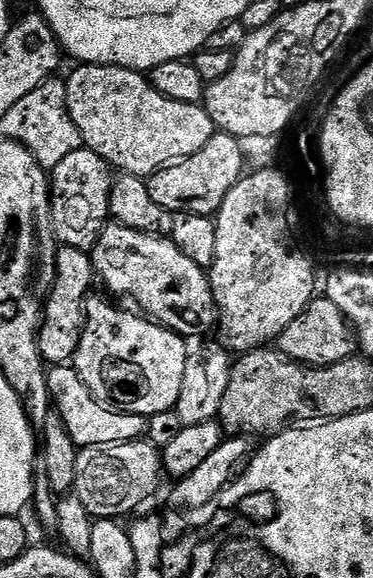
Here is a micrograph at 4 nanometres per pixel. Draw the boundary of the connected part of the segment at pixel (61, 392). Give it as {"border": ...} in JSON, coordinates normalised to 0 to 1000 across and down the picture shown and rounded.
{"border":[[[198,630],[142,631],[126,640],[131,683],[145,713],[164,718],[185,760],[214,777],[271,773],[273,770],[332,770],[375,761],[394,746],[394,723],[354,715],[316,715],[268,697],[228,670],[217,649]]]}

